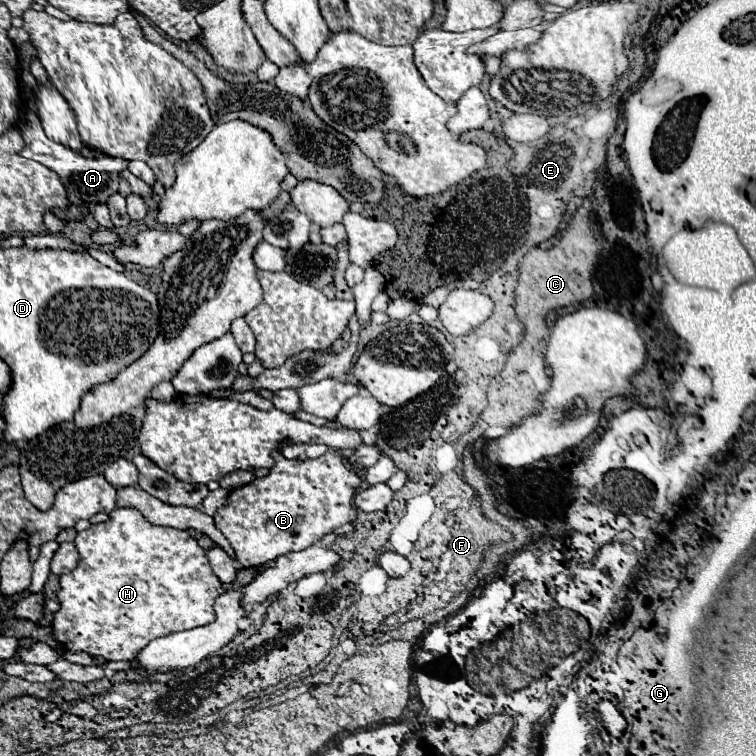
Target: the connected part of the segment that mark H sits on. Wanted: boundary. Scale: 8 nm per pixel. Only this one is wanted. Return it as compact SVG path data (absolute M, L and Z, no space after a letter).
M114 508L110 512L110 520L102 522L102 524L94 524L84 532L78 532L76 536L76 548L80 552L80 564L76 566L76 570L72 570L66 576L60 576L60 590L56 594L58 602L60 602L60 610L54 614L54 622L52 622L52 632L54 638L64 644L68 650L72 652L86 652L90 656L102 656L104 660L132 660L148 642L152 642L154 638L172 634L172 632L180 632L180 630L190 630L190 628L198 628L198 626L206 626L210 622L214 622L214 600L222 594L222 582L218 580L218 576L212 572L208 560L206 560L206 552L196 544L196 540L186 532L186 530L176 530L176 528L162 528L162 526L154 526L150 524L138 510L134 508Z

